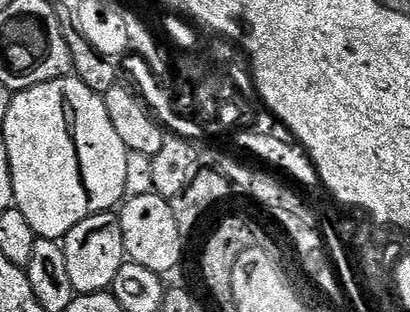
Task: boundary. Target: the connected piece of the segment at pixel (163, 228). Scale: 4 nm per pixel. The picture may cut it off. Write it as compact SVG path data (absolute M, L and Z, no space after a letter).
M154 192L130 197L119 206L118 212L127 260L161 275L168 275L171 269L179 267L184 257L186 237L180 233L178 219L175 218L169 198L160 197Z

